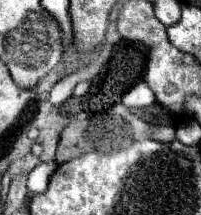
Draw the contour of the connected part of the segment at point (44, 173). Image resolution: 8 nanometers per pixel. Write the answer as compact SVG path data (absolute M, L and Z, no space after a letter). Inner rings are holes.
M46 161L36 165L30 175L28 175L28 197L34 197L36 193L44 193L48 187L48 181L52 177L52 173L56 171L58 163L56 161Z

